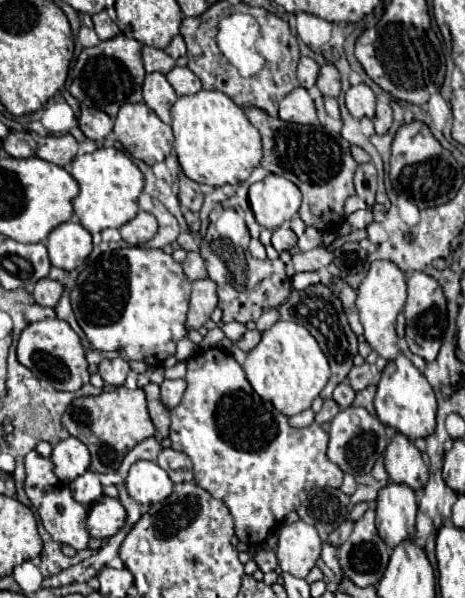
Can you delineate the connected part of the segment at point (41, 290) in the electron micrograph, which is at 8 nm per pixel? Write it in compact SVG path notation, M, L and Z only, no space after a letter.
M44 278L44 280L40 280L40 282L36 284L32 296L34 296L36 304L54 308L54 306L58 304L60 296L62 296L62 290L64 290L64 288L62 288L60 282L56 282L56 280L52 280L52 278Z

